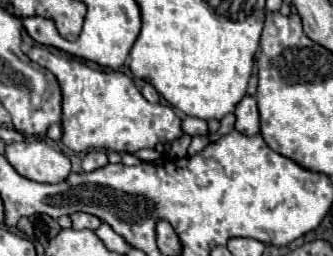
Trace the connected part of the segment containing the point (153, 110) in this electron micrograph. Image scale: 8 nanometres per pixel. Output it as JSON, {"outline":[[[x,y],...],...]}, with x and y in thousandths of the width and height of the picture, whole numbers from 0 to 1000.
{"outline":[[[99,180],[81,203],[93,242],[111,242],[123,266],[141,266],[165,289],[183,359],[189,359],[189,563],[219,594],[255,594],[267,578],[315,578],[339,594],[393,594],[405,602],[423,578],[459,578],[477,555],[520,555],[544,516],[544,461],[520,438],[514,414],[453,406],[411,352],[405,320],[369,281],[345,273],[285,273],[249,242],[153,203],[135,180]]]}

